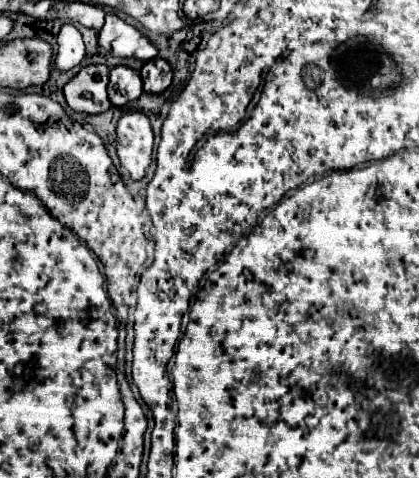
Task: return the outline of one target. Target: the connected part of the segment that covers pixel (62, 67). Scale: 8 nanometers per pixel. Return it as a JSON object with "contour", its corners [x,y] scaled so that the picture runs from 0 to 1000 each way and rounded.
{"contour":[[[167,48],[148,52],[138,69],[138,115],[129,123],[129,140],[143,153],[153,153],[181,140],[196,123],[200,123],[200,90],[191,65]]]}

